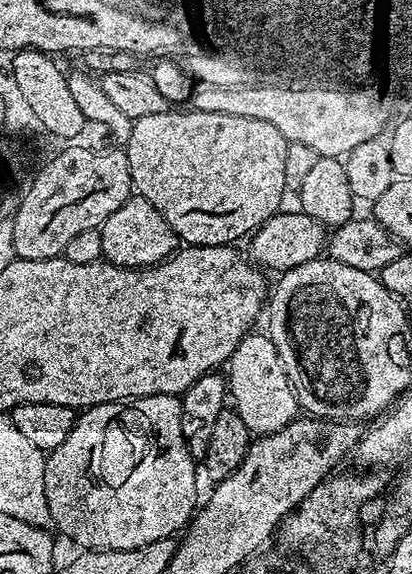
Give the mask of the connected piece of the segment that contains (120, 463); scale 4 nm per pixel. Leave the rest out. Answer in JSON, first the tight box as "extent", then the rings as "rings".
{"extent":[45,394,197,551],"rings":[[[173,394],[86,407],[76,417],[69,436],[47,454],[45,496],[52,523],[56,527],[59,525],[60,532],[72,538],[84,551],[132,550],[153,544],[153,540],[178,535],[190,523],[197,509],[197,462],[191,457],[183,435],[184,421],[183,403]]]}

